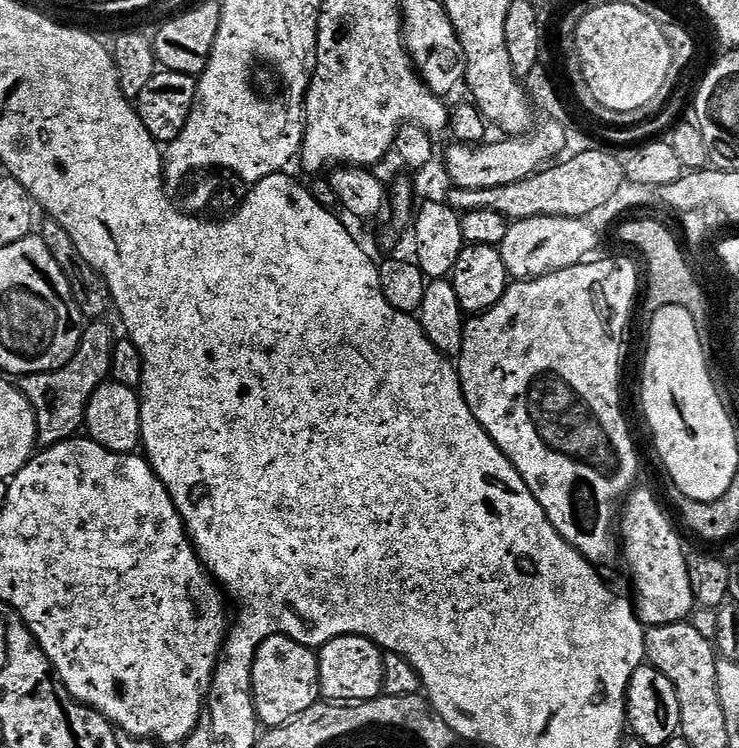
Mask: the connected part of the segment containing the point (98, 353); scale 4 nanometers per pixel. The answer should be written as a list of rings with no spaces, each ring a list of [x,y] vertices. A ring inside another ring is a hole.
[[[108,322],[89,323],[70,362],[52,372],[19,377],[18,386],[36,415],[36,439],[44,448],[53,448],[63,440],[71,440],[79,433],[76,431],[84,428],[84,415],[90,398],[94,390],[109,379],[112,371],[113,343],[114,335]]]

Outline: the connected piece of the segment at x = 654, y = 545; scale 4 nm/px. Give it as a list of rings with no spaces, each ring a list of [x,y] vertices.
[[[637,486],[628,493],[622,505],[622,519],[618,524],[618,536],[622,541],[622,556],[628,559],[628,572],[632,575],[632,584],[636,587],[634,607],[645,625],[657,628],[667,624],[682,624],[689,619],[692,607],[697,607],[698,601],[690,574],[686,566],[686,548],[680,545],[680,536],[672,529],[666,513],[660,509],[656,496],[648,488]]]

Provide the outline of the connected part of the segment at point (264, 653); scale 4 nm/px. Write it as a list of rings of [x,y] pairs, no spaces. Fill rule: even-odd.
[[[271,636],[258,646],[252,663],[252,706],[265,729],[289,724],[320,699],[320,658],[313,649],[289,636]]]

